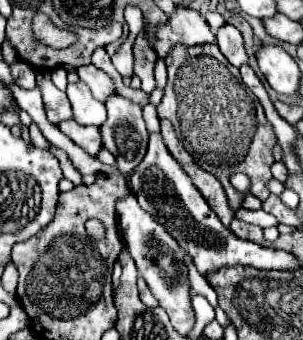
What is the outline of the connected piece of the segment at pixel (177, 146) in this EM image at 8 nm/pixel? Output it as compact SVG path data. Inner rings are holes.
M161 121L161 135L163 135L163 141L165 141L169 153L175 157L177 163L181 163L183 171L191 177L193 185L195 185L195 187L199 189L199 193L205 197L205 201L207 201L209 207L215 211L215 215L219 217L219 221L229 229L231 221L235 219L235 211L229 207L227 195L225 195L221 183L219 183L213 175L205 173L205 171L193 161L193 157L191 157L191 155L183 149L183 145L179 143L179 139L177 139L177 135L175 135L175 131L173 131L173 127L171 127L169 121Z

